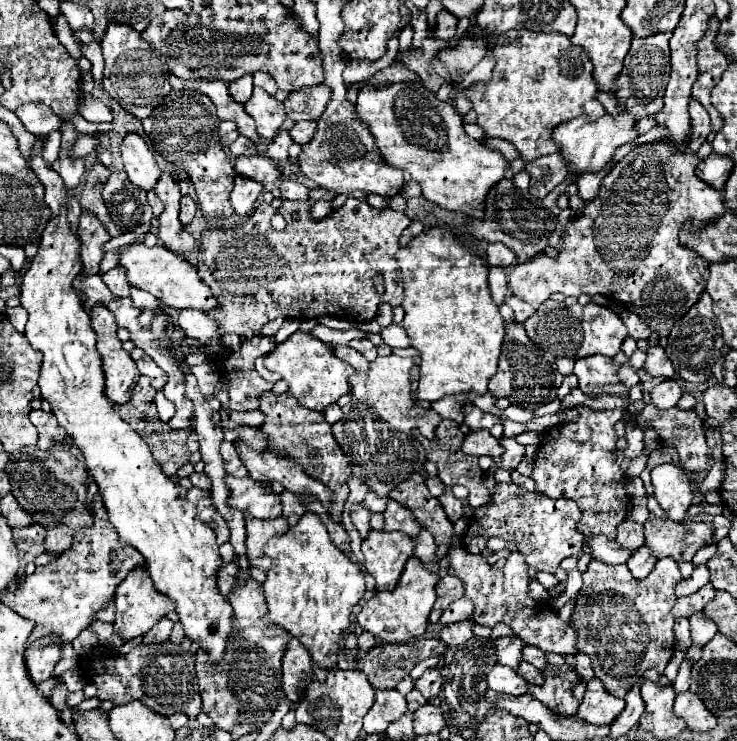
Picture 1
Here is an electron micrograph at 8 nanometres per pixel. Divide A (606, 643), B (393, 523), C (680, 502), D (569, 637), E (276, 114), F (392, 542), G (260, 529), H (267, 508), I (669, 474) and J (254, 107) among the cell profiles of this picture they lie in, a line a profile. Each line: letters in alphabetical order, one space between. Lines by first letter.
A
B
C I
D
E J
F
G
H

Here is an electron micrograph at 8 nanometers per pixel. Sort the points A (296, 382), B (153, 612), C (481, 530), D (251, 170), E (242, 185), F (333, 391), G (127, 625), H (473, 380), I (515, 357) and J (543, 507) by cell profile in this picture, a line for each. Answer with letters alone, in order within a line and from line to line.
A F
B G
C J
D
E
H
I

